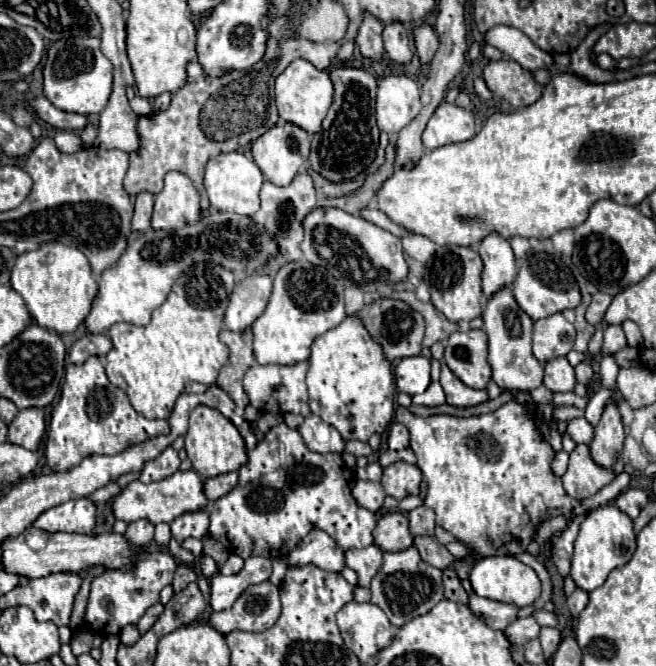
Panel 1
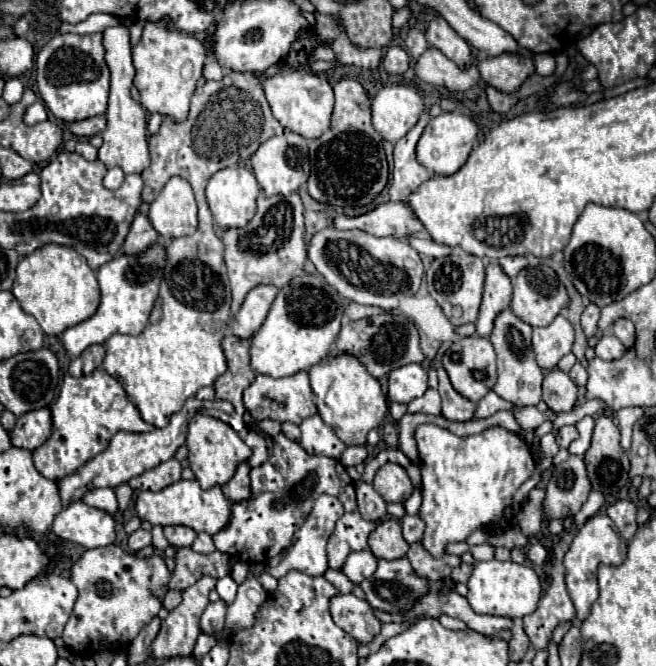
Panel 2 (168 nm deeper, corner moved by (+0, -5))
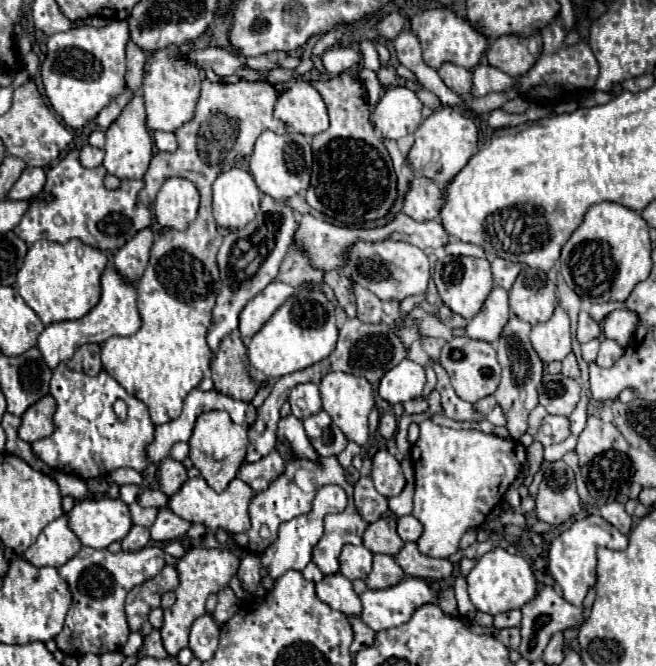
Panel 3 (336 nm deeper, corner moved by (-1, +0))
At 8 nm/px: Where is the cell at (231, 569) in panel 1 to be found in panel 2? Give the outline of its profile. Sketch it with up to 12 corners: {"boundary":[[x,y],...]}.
{"boundary":[[231,577],[217,581],[217,593],[225,605],[235,601],[237,583]]}

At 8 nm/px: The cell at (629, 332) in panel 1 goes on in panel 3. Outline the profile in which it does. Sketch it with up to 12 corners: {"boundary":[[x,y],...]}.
{"boundary":[[614,310],[604,318],[604,334],[628,346],[638,326],[630,310]]}

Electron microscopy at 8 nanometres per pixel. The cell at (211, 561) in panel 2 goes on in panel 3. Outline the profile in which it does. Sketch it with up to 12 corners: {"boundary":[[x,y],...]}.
{"boundary":[[176,566],[132,588],[126,616],[140,630],[168,588],[180,584]]}

